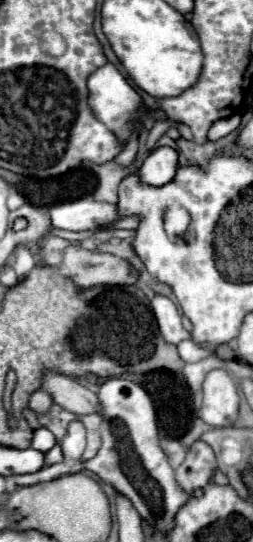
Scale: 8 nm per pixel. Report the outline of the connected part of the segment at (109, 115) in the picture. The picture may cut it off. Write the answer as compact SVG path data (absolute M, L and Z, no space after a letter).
M106 63L90 73L88 89L90 105L96 117L104 121L104 125L108 125L108 129L112 129L126 145L132 131L130 119L138 117L138 105L142 101L138 91L112 63Z

